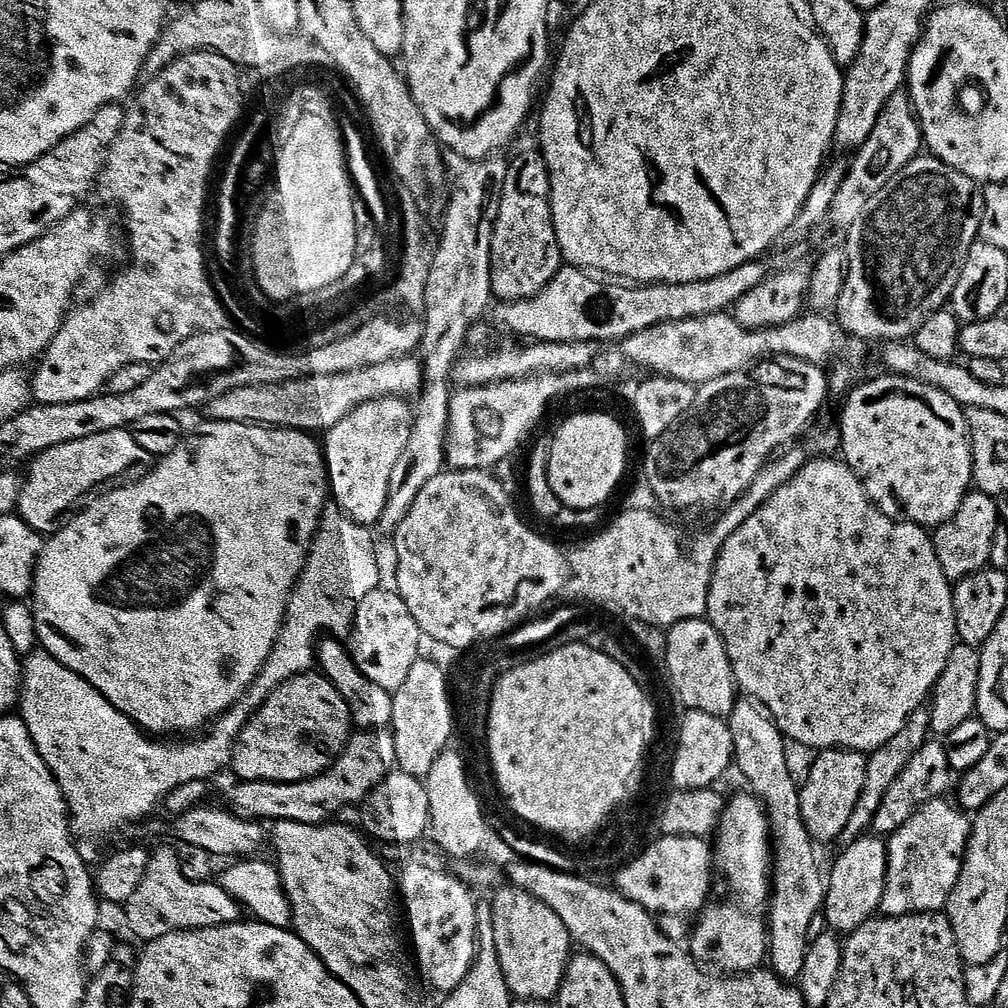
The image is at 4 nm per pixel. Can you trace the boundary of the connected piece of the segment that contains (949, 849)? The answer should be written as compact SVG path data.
M941 798L922 806L910 822L887 837L888 873L880 912L885 916L912 916L916 912L936 914L947 909L950 894L962 874L971 833L969 813L951 799Z

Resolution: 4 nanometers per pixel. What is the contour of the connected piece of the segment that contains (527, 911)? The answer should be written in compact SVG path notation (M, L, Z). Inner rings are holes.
M497 887L496 896L491 897L494 942L498 946L502 974L506 974L506 986L516 1000L555 1001L560 995L562 978L574 948L572 936L566 926L562 926L562 918L558 918L558 914L554 914L546 902L534 898L521 888L507 887Z

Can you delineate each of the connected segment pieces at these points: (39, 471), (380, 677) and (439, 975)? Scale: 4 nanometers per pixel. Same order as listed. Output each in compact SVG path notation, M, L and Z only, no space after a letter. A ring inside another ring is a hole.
M114 430L54 446L31 461L23 477L24 489L20 495L18 515L35 532L55 534L61 532L74 518L78 518L98 498L119 488L137 484L152 473L154 457L150 450L142 450L134 442L131 431Z
M388 588L370 590L370 594L358 602L350 633L350 651L358 670L362 670L370 682L394 694L406 682L414 662L421 659L422 633L418 622L414 622L414 614L410 614L410 606L406 606L399 592Z
M420 860L410 861L401 870L400 876L398 872L398 896L402 901L403 915L404 912L408 915L408 932L412 935L410 948L414 953L415 967L423 983L429 989L437 988L440 994L452 993L462 986L462 978L470 974L470 966L474 966L476 957L478 930L478 900L472 897L475 896L473 889L463 884L459 876L448 872L432 864L423 864Z

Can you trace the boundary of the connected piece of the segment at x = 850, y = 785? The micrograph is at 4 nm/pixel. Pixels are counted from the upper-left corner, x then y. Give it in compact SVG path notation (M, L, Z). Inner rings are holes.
M830 748L819 753L808 772L808 781L803 781L800 790L802 822L813 841L837 840L843 837L846 822L850 822L862 786L866 786L868 756L863 752L848 752L844 748Z

